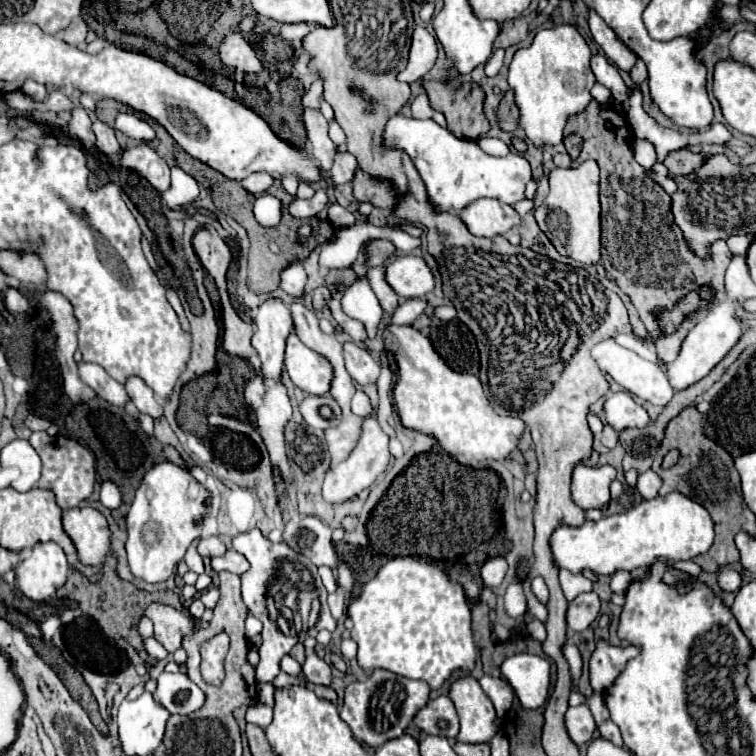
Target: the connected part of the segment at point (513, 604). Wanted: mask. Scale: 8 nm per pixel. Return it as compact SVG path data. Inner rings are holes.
M513 583L507 587L507 593L505 593L505 609L511 617L519 617L525 613L527 605L525 605L525 595L523 595L523 589L519 583Z

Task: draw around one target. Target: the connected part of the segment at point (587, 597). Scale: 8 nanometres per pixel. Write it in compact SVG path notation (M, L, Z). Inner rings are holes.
M595 591L577 595L569 607L567 607L567 627L571 631L583 631L587 629L599 615L599 597Z

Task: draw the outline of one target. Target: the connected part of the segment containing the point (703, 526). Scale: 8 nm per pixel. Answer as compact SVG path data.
M669 493L665 497L655 497L649 501L641 501L627 513L607 515L599 521L585 521L581 527L561 525L555 529L551 537L551 551L557 567L565 567L573 573L581 573L583 569L591 569L599 575L613 575L619 569L633 571L637 567L649 567L655 557L667 557L671 561L687 561L701 553L705 553L713 543L713 521L709 511L697 501L685 497L683 493Z

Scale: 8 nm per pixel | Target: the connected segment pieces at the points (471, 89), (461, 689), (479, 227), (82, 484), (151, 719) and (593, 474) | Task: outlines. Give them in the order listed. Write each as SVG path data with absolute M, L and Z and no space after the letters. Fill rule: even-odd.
M425 81L431 107L447 117L447 129L459 139L477 139L491 125L483 113L485 93L477 83L461 83L457 89L445 81Z
M471 675L457 677L451 683L449 699L453 701L461 721L461 731L457 735L459 741L487 743L499 731L495 727L495 707L479 681Z
M477 199L461 209L457 217L473 235L479 237L493 237L497 233L503 235L521 223L513 207L503 205L497 199Z
M45 431L31 433L29 443L33 445L33 449L39 453L39 457L43 461L43 471L41 471L41 479L39 479L37 487L53 491L57 497L57 505L61 509L79 507L79 503L83 503L85 499L91 497L97 473L95 473L95 457L91 455L89 449L79 445L75 439L67 439L67 437L55 441Z
M143 693L135 701L123 701L119 707L119 741L121 749L125 755L151 755L155 753L157 747L163 745L163 733L165 733L165 723L169 719L169 713L163 711L153 699L151 693Z
M579 463L573 469L571 497L581 509L601 509L609 503L609 483L615 479L615 467L589 467Z

